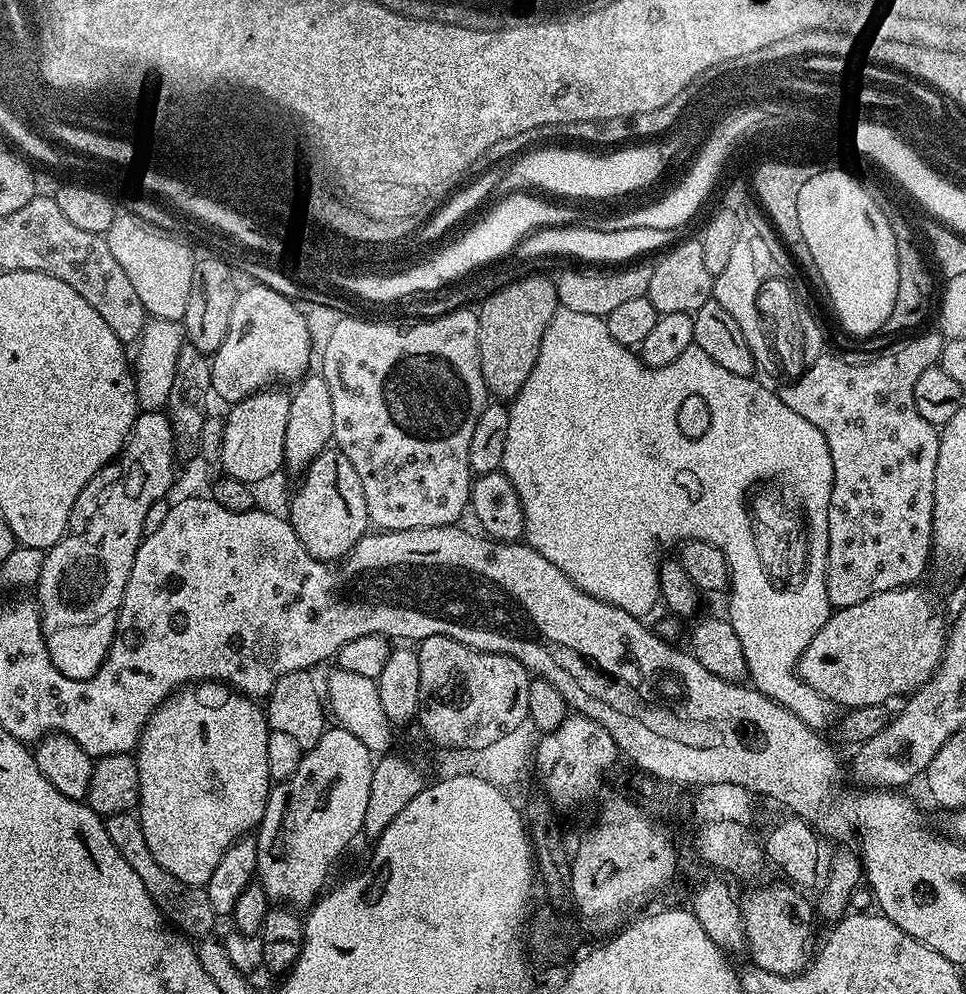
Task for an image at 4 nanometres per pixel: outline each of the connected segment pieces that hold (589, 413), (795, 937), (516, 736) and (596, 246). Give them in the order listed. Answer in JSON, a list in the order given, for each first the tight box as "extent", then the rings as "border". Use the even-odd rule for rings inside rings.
[{"extent":[500,308,834,730],"border":[[[560,308],[560,309],[559,309],[559,311],[557,311],[557,314],[556,314],[556,316],[555,316],[555,317],[554,317],[554,318],[553,318],[553,320],[552,320],[552,321],[550,321],[550,322],[549,322],[549,324],[548,324],[548,329],[547,329],[547,330],[546,330],[546,334],[545,334],[545,335],[544,335],[544,337],[543,337],[543,338],[542,338],[542,346],[541,346],[541,347],[540,347],[540,353],[539,353],[539,354],[538,354],[538,362],[534,362],[534,370],[530,370],[530,378],[526,378],[526,382],[525,382],[525,383],[524,383],[524,385],[523,385],[523,386],[522,386],[522,390],[520,390],[520,391],[519,391],[519,392],[518,392],[518,394],[517,394],[517,395],[516,395],[516,397],[515,397],[515,398],[513,398],[513,400],[511,400],[511,402],[510,402],[510,403],[509,403],[509,404],[508,404],[508,413],[509,413],[509,414],[510,414],[510,431],[509,431],[509,432],[507,432],[507,433],[506,433],[506,450],[505,450],[505,451],[504,451],[504,453],[503,453],[503,454],[502,454],[502,462],[501,462],[501,463],[500,463],[500,467],[501,467],[501,469],[502,469],[502,471],[503,471],[503,473],[504,473],[504,474],[505,474],[505,475],[507,475],[507,476],[508,476],[508,478],[509,478],[509,481],[510,481],[510,482],[511,482],[511,483],[512,483],[512,484],[513,484],[513,488],[514,488],[514,490],[516,490],[516,491],[517,491],[517,494],[518,494],[518,498],[519,498],[519,499],[520,499],[520,500],[521,500],[521,508],[522,508],[522,510],[523,510],[523,511],[524,511],[524,532],[523,532],[523,539],[524,539],[524,540],[525,540],[525,541],[526,541],[526,543],[527,543],[527,544],[529,544],[529,546],[531,546],[531,548],[533,548],[533,549],[534,549],[534,550],[538,550],[538,554],[542,554],[542,558],[547,558],[547,559],[548,559],[548,560],[549,560],[549,561],[550,561],[550,562],[554,562],[554,566],[558,566],[558,570],[562,570],[562,574],[566,574],[566,578],[570,578],[570,582],[574,582],[574,583],[575,583],[575,584],[577,584],[577,585],[578,585],[578,586],[579,586],[579,587],[580,587],[580,589],[582,589],[582,590],[583,590],[583,592],[585,592],[585,593],[586,593],[586,594],[590,594],[590,595],[591,595],[591,596],[593,596],[593,597],[594,597],[594,598],[598,598],[598,599],[599,599],[599,600],[604,600],[604,601],[605,601],[605,602],[607,602],[607,604],[613,604],[613,605],[614,605],[614,606],[618,606],[618,607],[619,607],[619,608],[621,608],[621,609],[622,609],[622,610],[626,610],[626,611],[627,611],[627,612],[628,612],[628,611],[630,611],[630,609],[631,609],[631,608],[632,608],[632,556],[636,556],[636,568],[640,568],[640,540],[644,540],[644,528],[676,528],[676,532],[672,532],[672,536],[676,536],[676,537],[678,537],[678,538],[679,538],[679,540],[680,540],[680,541],[681,541],[681,542],[683,542],[683,541],[685,541],[685,540],[701,540],[701,541],[702,541],[702,542],[710,542],[710,543],[711,543],[711,544],[713,544],[713,545],[714,545],[714,546],[718,546],[718,550],[722,550],[722,554],[723,554],[723,555],[724,555],[724,557],[725,557],[725,558],[726,558],[726,562],[727,562],[727,563],[728,563],[728,575],[729,575],[729,577],[730,577],[730,591],[729,591],[729,592],[728,592],[728,593],[727,593],[727,596],[728,596],[728,595],[729,595],[729,596],[728,596],[728,612],[726,612],[726,618],[727,618],[727,620],[728,620],[728,621],[730,621],[730,623],[731,623],[731,624],[732,624],[732,625],[733,625],[733,626],[734,626],[734,634],[738,634],[738,642],[742,642],[742,654],[746,654],[746,666],[747,666],[747,667],[748,667],[748,675],[747,675],[747,679],[748,679],[748,680],[749,680],[749,681],[750,681],[750,684],[751,684],[751,687],[753,687],[753,688],[755,688],[755,689],[756,689],[756,691],[758,691],[758,692],[761,692],[761,694],[763,694],[763,695],[764,695],[764,696],[769,696],[769,697],[770,697],[770,698],[771,698],[771,699],[772,699],[772,701],[773,701],[773,702],[774,702],[774,703],[776,703],[776,704],[780,704],[780,705],[781,705],[781,706],[782,706],[782,707],[783,707],[783,708],[785,708],[785,709],[786,709],[786,710],[790,710],[790,714],[794,714],[794,718],[802,718],[802,722],[806,722],[806,726],[810,726],[810,727],[811,727],[811,728],[814,728],[814,729],[817,729],[817,730],[824,730],[824,727],[826,727],[826,726],[827,726],[827,724],[828,724],[828,723],[830,723],[830,722],[831,722],[831,720],[832,720],[832,712],[834,712],[834,706],[833,706],[833,705],[832,705],[832,703],[831,703],[831,702],[830,702],[830,701],[828,701],[828,699],[827,699],[827,698],[826,698],[826,697],[824,697],[824,696],[823,696],[823,695],[822,695],[822,694],[818,694],[818,690],[814,690],[814,686],[810,686],[810,685],[809,685],[809,684],[808,684],[808,683],[806,683],[806,682],[805,682],[805,680],[802,680],[802,679],[800,679],[800,677],[799,677],[799,675],[798,675],[798,665],[799,665],[799,662],[800,662],[800,659],[801,659],[801,658],[802,658],[802,654],[803,654],[803,653],[804,653],[804,651],[805,651],[805,650],[806,650],[806,646],[810,646],[810,638],[814,638],[814,634],[818,634],[818,630],[822,630],[822,626],[826,626],[826,622],[827,622],[827,621],[828,621],[828,618],[829,618],[829,616],[831,616],[831,615],[832,615],[832,613],[833,613],[833,611],[834,611],[834,609],[833,609],[833,607],[832,607],[832,603],[831,603],[831,602],[830,602],[830,598],[829,598],[829,597],[828,597],[828,595],[827,595],[827,594],[826,594],[826,566],[827,566],[827,565],[828,565],[828,556],[812,556],[812,576],[808,576],[808,580],[807,580],[807,582],[806,582],[806,583],[804,583],[804,588],[799,588],[799,589],[798,589],[798,590],[797,590],[797,592],[796,592],[796,596],[776,596],[776,592],[772,592],[772,591],[771,591],[771,590],[769,590],[769,589],[768,589],[768,588],[764,588],[764,576],[763,576],[763,574],[761,574],[761,573],[760,573],[760,568],[756,568],[756,564],[755,564],[755,560],[757,560],[757,557],[756,557],[756,552],[754,552],[754,551],[753,551],[753,545],[752,545],[752,539],[753,539],[753,537],[752,537],[752,536],[751,536],[751,533],[750,533],[750,531],[749,531],[749,529],[750,529],[750,528],[752,528],[752,526],[748,526],[748,525],[747,525],[747,524],[756,524],[756,516],[760,516],[760,512],[748,512],[748,508],[752,508],[752,500],[748,500],[748,498],[746,498],[746,496],[752,496],[752,492],[748,492],[748,488],[740,488],[740,507],[741,507],[741,508],[738,508],[738,506],[736,506],[736,500],[738,500],[738,452],[740,452],[740,450],[742,450],[742,446],[744,446],[744,450],[746,450],[746,448],[748,448],[748,450],[750,450],[750,448],[752,448],[752,446],[756,446],[756,448],[752,448],[752,452],[756,452],[756,454],[758,454],[758,466],[760,466],[760,464],[762,464],[762,466],[776,466],[776,464],[778,464],[778,462],[776,462],[776,460],[778,460],[778,458],[782,458],[782,454],[786,454],[786,458],[790,458],[790,462],[792,462],[792,460],[794,460],[794,458],[796,458],[796,464],[798,464],[798,460],[800,460],[800,462],[802,462],[802,466],[794,466],[794,464],[792,464],[792,466],[790,466],[790,468],[798,468],[798,470],[800,470],[800,468],[804,468],[804,470],[810,470],[810,468],[808,468],[808,466],[810,466],[810,460],[812,460],[812,470],[810,470],[810,472],[814,472],[814,494],[812,494],[812,492],[810,492],[810,500],[808,500],[808,512],[810,512],[810,513],[812,513],[812,508],[824,508],[824,509],[825,509],[825,510],[826,510],[826,511],[829,511],[829,510],[830,510],[830,490],[831,490],[831,489],[832,489],[832,487],[833,487],[833,486],[834,486],[834,462],[830,462],[830,446],[826,446],[826,438],[822,438],[822,430],[818,430],[818,426],[810,426],[810,422],[806,422],[806,418],[801,418],[801,417],[800,417],[800,415],[799,415],[799,414],[794,414],[794,410],[790,410],[790,406],[786,406],[786,402],[782,402],[782,401],[781,401],[781,400],[780,400],[780,398],[779,398],[779,395],[777,395],[777,393],[776,393],[776,392],[775,392],[775,391],[773,391],[773,392],[771,392],[771,390],[770,390],[770,389],[768,389],[768,388],[767,388],[767,386],[766,386],[766,385],[764,385],[764,384],[760,384],[760,382],[759,382],[759,380],[758,380],[758,379],[757,379],[757,378],[758,378],[758,377],[756,377],[756,376],[754,376],[754,377],[752,377],[752,376],[739,376],[739,375],[738,375],[738,374],[730,374],[730,370],[725,370],[725,369],[724,369],[724,367],[723,367],[723,366],[718,366],[718,362],[714,362],[714,358],[709,358],[709,356],[708,356],[708,355],[707,355],[707,354],[706,354],[706,353],[705,353],[705,352],[704,352],[704,351],[702,351],[702,349],[701,349],[701,348],[700,348],[700,347],[698,347],[698,346],[697,346],[697,344],[696,344],[696,343],[692,343],[692,344],[691,344],[691,345],[690,345],[690,346],[689,346],[689,348],[687,348],[687,349],[686,349],[686,350],[682,350],[682,355],[681,355],[681,356],[680,356],[680,357],[678,357],[678,358],[677,358],[677,359],[676,359],[676,361],[675,361],[675,362],[670,362],[670,366],[662,366],[662,367],[661,367],[661,368],[646,368],[646,367],[645,367],[645,366],[644,366],[644,363],[643,363],[643,362],[642,362],[642,361],[641,361],[641,360],[640,360],[640,358],[639,358],[639,355],[637,355],[637,353],[636,353],[636,352],[635,352],[635,351],[633,351],[633,349],[630,349],[630,348],[627,348],[627,347],[626,347],[626,346],[622,346],[622,345],[621,345],[621,344],[619,344],[619,343],[618,343],[618,342],[614,342],[614,338],[610,338],[610,330],[609,330],[609,329],[608,329],[608,322],[607,322],[607,319],[605,319],[605,317],[603,317],[603,316],[595,316],[595,315],[594,315],[594,314],[578,314],[578,310],[570,310],[570,309],[569,309],[569,308]],[[688,399],[690,399],[690,400],[689,400],[689,402],[688,402],[688,436],[687,436],[687,434],[686,434],[686,433],[684,433],[684,432],[683,432],[683,430],[682,430],[682,429],[680,429],[680,411],[682,411],[682,410],[683,410],[683,408],[684,408],[684,402],[685,402],[685,401],[686,401],[686,400],[688,400]]]},{"extent":[740,883,814,978],"border":[[[787,883],[768,884],[765,888],[756,888],[748,892],[740,900],[740,913],[744,916],[744,938],[746,941],[746,952],[751,963],[758,965],[775,976],[791,978],[804,971],[810,960],[810,952],[807,952],[808,943],[812,940],[812,916],[814,920],[814,908],[799,896],[795,887]]]},{"extent":[434,719,538,792],"border":[[[526,719],[505,737],[480,748],[443,748],[437,751],[434,760],[439,779],[458,776],[474,776],[490,782],[496,788],[507,792],[522,789],[529,774],[532,774],[534,760],[532,753],[538,740],[538,733],[531,720]]]},{"extent":[519,228,673,266],"border":[[[596,228],[593,232],[540,232],[536,240],[528,240],[528,244],[519,244],[522,255],[536,256],[562,256],[571,258],[577,256],[577,261],[591,262],[596,266],[624,266],[629,262],[639,261],[647,252],[659,253],[673,243],[672,232],[666,230],[650,230],[649,228],[631,228],[630,230],[610,230],[604,232]]]}]

